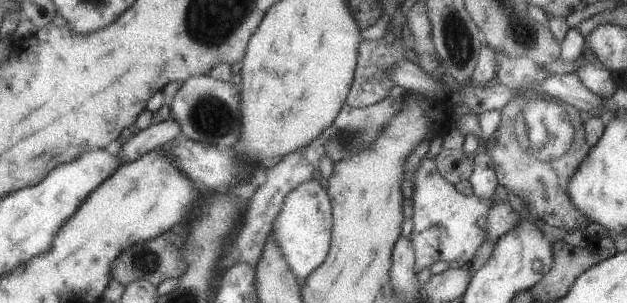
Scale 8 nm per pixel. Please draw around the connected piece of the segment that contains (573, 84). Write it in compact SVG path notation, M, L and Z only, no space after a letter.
M576 72L569 74L552 74L541 84L533 86L540 96L556 98L569 103L580 111L588 111L595 118L600 116L600 107L604 99L590 91L578 77Z

